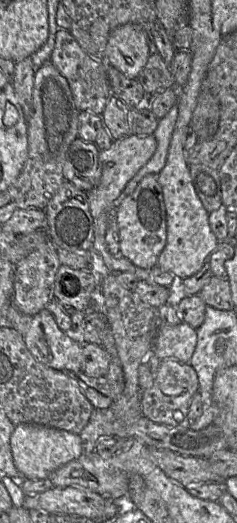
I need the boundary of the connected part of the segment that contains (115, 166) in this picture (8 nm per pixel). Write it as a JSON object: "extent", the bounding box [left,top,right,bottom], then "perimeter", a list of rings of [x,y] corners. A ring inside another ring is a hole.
{"extent":[85,134,157,284],"perimeter":[[[130,134],[123,138],[114,140],[110,148],[99,151],[99,182],[91,190],[85,191],[88,197],[90,213],[94,222],[94,240],[92,248],[101,255],[105,265],[111,272],[130,272],[139,280],[145,281],[148,284],[156,284],[150,270],[145,270],[135,266],[125,257],[115,257],[109,253],[105,243],[105,233],[107,229],[106,212],[113,206],[113,201],[120,196],[128,181],[151,159],[156,148],[157,142],[153,134]]]}

